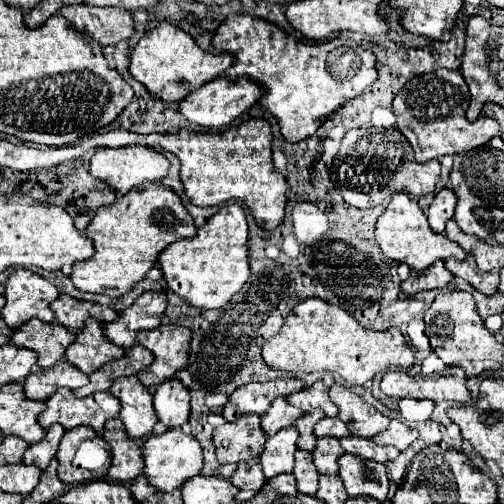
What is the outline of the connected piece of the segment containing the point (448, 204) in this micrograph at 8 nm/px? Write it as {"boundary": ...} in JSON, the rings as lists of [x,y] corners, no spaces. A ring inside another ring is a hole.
{"boundary":[[[441,189],[433,203],[429,205],[427,209],[427,219],[429,219],[429,225],[435,233],[443,233],[445,231],[445,223],[453,217],[453,211],[455,211],[455,203],[457,203],[457,197],[451,189]]]}

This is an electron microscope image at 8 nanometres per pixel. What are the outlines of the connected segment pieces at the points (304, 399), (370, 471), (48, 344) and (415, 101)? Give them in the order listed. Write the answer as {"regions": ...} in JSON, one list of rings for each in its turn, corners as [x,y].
{"regions":[[[[325,375],[321,381],[313,383],[311,387],[305,387],[303,391],[289,395],[287,401],[293,403],[295,407],[303,409],[303,411],[311,411],[311,409],[323,409],[327,417],[335,417],[337,415],[337,405],[329,399],[329,387],[333,385],[333,377]]],[[[343,455],[339,457],[339,477],[343,479],[343,485],[349,493],[349,497],[375,497],[379,503],[387,499],[389,479],[387,469],[383,463],[367,461],[355,455]]],[[[31,319],[13,331],[11,343],[31,349],[37,353],[37,365],[49,369],[59,359],[63,359],[65,349],[73,343],[75,333],[57,323],[43,323],[39,319]]],[[[437,69],[413,77],[393,99],[393,113],[397,117],[397,129],[407,137],[419,163],[437,159],[441,155],[455,155],[485,145],[499,133],[499,123],[485,117],[475,123],[467,121],[465,111],[469,107],[469,89],[461,71]]]]}

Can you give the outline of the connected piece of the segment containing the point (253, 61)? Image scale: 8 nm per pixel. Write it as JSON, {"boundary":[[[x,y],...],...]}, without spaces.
{"boundary":[[[245,13],[229,15],[213,37],[215,49],[233,49],[235,63],[227,69],[229,79],[247,75],[265,87],[265,107],[277,117],[289,143],[311,137],[333,111],[361,95],[377,79],[375,55],[353,45],[357,43],[345,35],[327,43],[301,43],[277,25]]]}

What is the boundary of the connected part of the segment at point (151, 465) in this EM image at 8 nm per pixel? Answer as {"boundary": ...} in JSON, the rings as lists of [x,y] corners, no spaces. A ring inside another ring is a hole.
{"boundary":[[[179,427],[167,429],[163,435],[151,435],[143,443],[143,473],[149,481],[159,491],[173,491],[179,489],[189,477],[195,477],[201,473],[203,467],[203,451],[201,445],[191,437],[185,435]]]}

